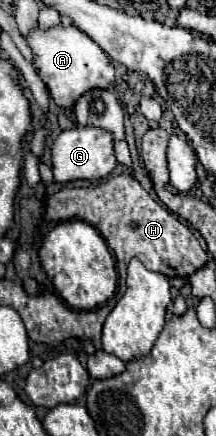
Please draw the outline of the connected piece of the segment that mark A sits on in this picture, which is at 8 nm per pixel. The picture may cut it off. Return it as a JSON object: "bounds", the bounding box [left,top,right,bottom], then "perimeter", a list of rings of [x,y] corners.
{"bounds":[26,24,114,108],"perimeter":[[[34,24],[30,34],[26,36],[26,42],[32,50],[32,64],[46,84],[52,100],[60,108],[70,108],[74,102],[88,92],[88,88],[108,88],[114,82],[114,66],[106,52],[84,32],[80,32],[74,24],[72,26],[52,26],[52,28],[40,28]]]}

